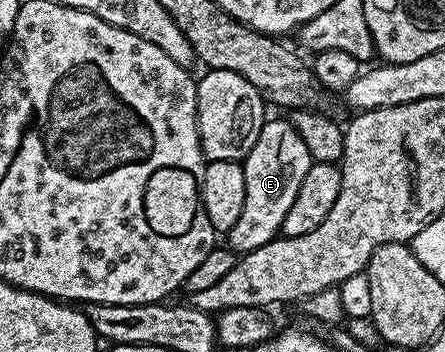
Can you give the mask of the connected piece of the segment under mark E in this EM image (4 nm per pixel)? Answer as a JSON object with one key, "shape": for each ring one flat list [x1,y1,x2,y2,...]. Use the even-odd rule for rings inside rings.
{"shape":[[269,118,258,133,258,141,254,141,254,149,250,149,242,162,246,177,246,205,242,205,238,221,234,221,234,229,226,233,227,246,237,253,258,249,281,234,286,213,290,213,290,205,294,205,302,189,302,180,314,160,310,157,310,149,306,149,302,137,287,118]]}

